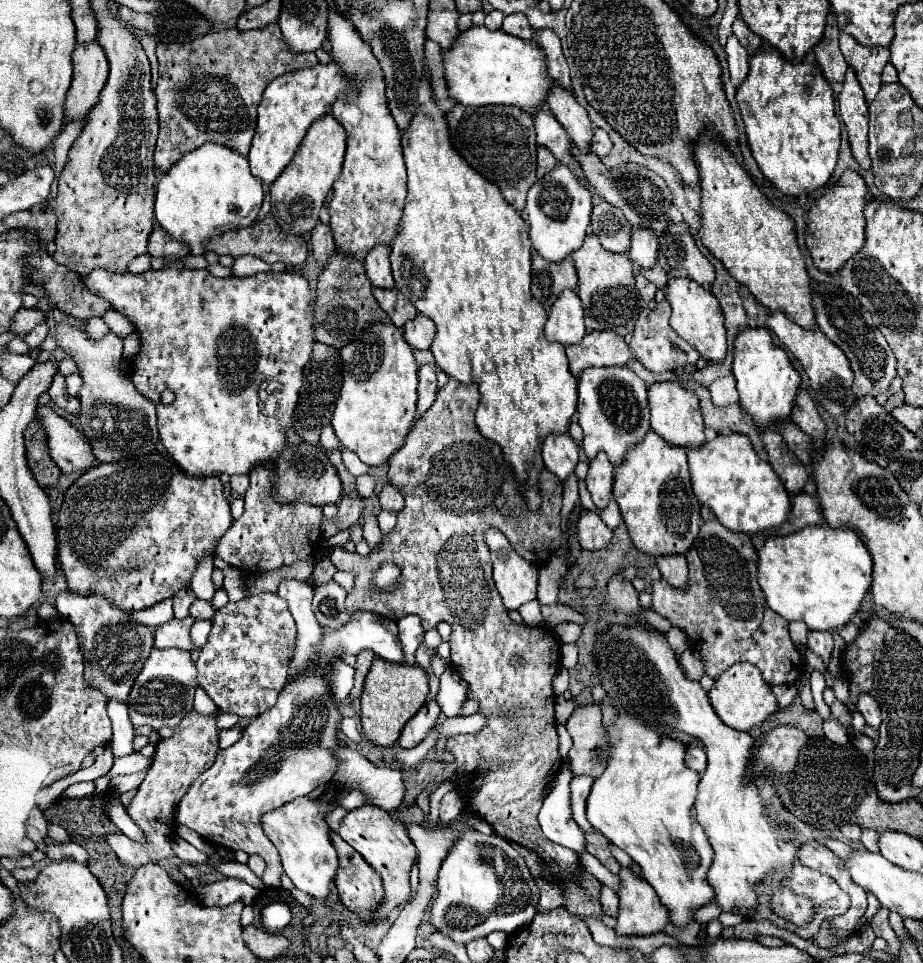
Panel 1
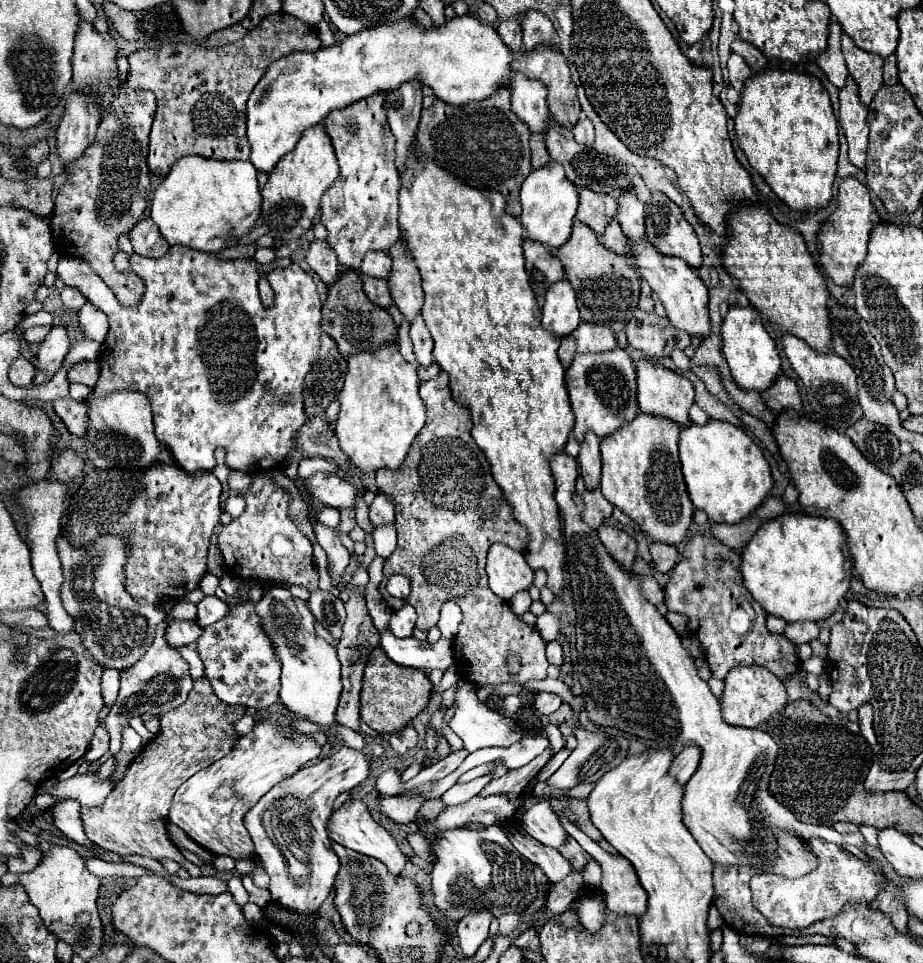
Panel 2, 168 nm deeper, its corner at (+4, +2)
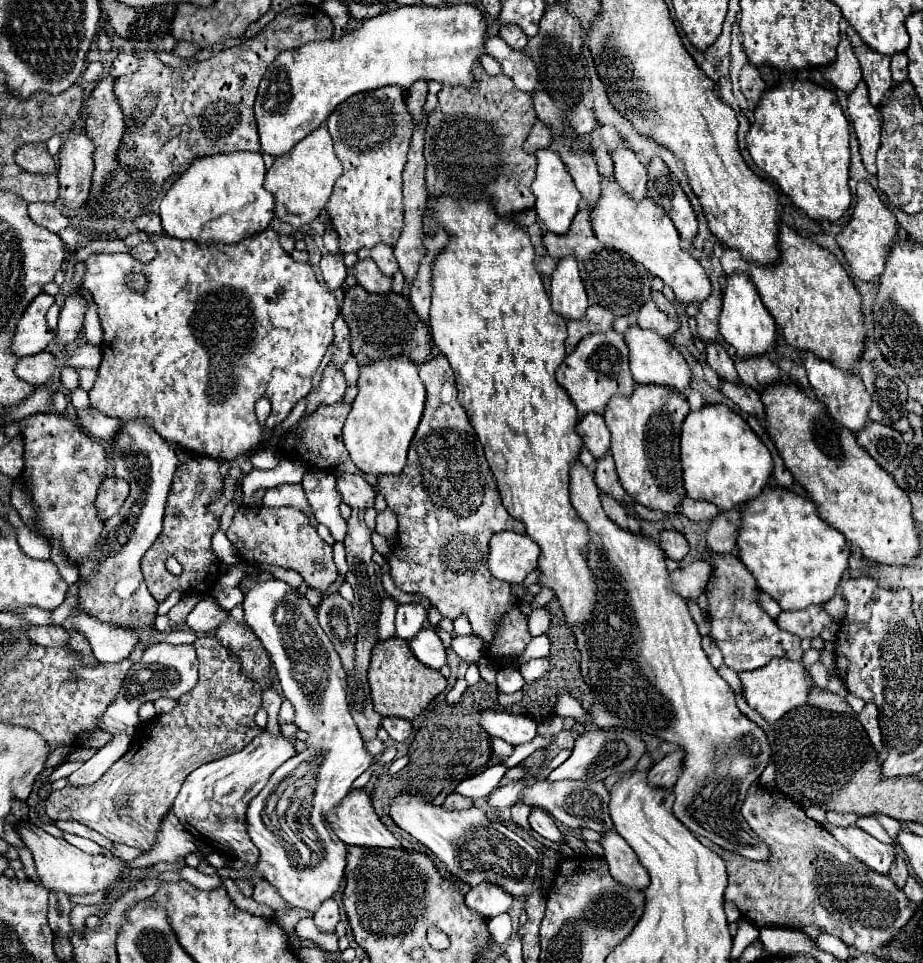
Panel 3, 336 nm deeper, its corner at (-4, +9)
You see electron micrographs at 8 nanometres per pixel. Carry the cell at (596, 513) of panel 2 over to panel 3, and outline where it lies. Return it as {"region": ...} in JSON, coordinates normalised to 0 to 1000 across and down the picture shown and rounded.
{"region":[[[658,470],[653,477],[647,479],[647,489],[645,489],[645,502],[647,506],[666,516],[668,520],[677,520],[681,514],[675,510],[673,502],[671,502],[671,495],[668,495],[668,489],[666,489],[666,479],[662,475],[662,470]]]}

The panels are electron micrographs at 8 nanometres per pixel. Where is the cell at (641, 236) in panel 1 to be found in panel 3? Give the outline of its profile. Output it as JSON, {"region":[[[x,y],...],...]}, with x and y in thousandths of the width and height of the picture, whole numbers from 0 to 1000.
{"region":[[[671,144],[668,157],[662,161],[666,171],[666,186],[668,190],[686,205],[697,207],[701,205],[701,178],[690,165],[690,161],[684,157],[681,148],[677,144]]]}

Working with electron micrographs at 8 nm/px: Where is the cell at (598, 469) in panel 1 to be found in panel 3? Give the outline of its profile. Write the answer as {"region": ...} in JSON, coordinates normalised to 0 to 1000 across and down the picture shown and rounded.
{"region":[[[634,431],[625,437],[623,448],[629,452],[634,466],[638,466],[647,477],[651,477],[660,468],[660,445],[651,431]]]}

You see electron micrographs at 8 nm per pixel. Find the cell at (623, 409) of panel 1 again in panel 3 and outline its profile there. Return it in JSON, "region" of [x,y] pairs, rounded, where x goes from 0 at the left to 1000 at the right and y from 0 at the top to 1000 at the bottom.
{"region":[[[658,344],[653,348],[634,348],[627,354],[627,360],[603,383],[603,398],[614,406],[619,416],[625,423],[627,435],[636,429],[653,429],[660,414],[666,410],[684,410],[688,396],[684,394],[681,373],[679,373],[679,358],[675,348],[668,344]]]}

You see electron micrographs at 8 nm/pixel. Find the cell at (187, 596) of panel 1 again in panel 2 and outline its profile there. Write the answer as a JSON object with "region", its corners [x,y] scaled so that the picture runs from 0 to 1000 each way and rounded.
{"region":[[[179,642],[174,646],[174,650],[168,652],[168,663],[164,673],[151,683],[151,687],[146,692],[142,692],[140,696],[131,698],[131,717],[127,723],[125,733],[120,735],[118,744],[114,746],[114,756],[120,764],[120,775],[118,781],[127,783],[127,777],[131,775],[131,756],[133,752],[140,752],[140,746],[144,744],[155,744],[155,741],[166,741],[166,744],[177,744],[183,737],[190,737],[192,733],[196,733],[203,727],[203,721],[209,712],[209,706],[205,702],[205,692],[198,685],[198,681],[194,679],[194,675],[185,673],[179,667],[179,646],[183,642]]]}

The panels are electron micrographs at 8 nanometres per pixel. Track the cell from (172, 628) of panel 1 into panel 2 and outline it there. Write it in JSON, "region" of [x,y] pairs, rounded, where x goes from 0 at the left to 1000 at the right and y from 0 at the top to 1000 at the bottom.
{"region":[[[190,644],[181,650],[181,667],[185,671],[205,671],[209,667],[213,667],[213,663],[220,658],[220,654],[213,650],[213,646],[209,644]]]}

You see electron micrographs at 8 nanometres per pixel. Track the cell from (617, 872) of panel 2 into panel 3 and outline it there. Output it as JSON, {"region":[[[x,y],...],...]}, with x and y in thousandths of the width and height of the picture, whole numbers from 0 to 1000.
{"region":[[[666,863],[658,865],[651,871],[651,880],[655,882],[655,894],[660,898],[662,909],[666,915],[675,917],[679,923],[699,923],[703,919],[703,907],[692,896],[688,884],[681,880],[679,873]]]}

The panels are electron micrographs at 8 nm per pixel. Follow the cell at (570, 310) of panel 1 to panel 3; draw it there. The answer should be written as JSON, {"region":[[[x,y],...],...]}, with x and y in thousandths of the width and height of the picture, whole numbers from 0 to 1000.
{"region":[[[606,269],[597,283],[597,317],[612,331],[632,331],[638,313],[623,269]]]}

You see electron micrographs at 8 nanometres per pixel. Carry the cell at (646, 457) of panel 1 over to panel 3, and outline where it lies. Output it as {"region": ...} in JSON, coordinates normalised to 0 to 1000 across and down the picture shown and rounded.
{"region":[[[688,400],[681,412],[662,412],[653,435],[662,448],[662,470],[666,475],[668,493],[675,508],[690,522],[718,531],[731,533],[738,529],[738,518],[742,516],[738,477],[736,477],[736,452],[738,439],[744,433],[746,418],[727,402],[701,402]]]}

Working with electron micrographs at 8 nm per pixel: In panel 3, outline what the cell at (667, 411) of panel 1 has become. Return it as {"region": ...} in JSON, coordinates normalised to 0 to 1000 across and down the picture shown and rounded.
{"region":[[[681,337],[681,342],[675,346],[677,356],[681,360],[681,381],[686,387],[686,394],[694,400],[710,398],[710,400],[723,400],[731,402],[736,408],[742,408],[746,398],[749,398],[749,385],[746,379],[742,377],[740,369],[729,360],[723,352],[714,350],[710,344],[694,342],[692,337]]]}

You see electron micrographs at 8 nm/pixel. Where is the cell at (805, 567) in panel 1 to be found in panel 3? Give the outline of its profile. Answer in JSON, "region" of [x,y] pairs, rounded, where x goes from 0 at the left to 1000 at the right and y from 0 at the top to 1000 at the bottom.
{"region":[[[833,504],[803,529],[798,570],[820,610],[833,616],[850,634],[896,626],[909,610],[920,578],[915,558],[887,537],[876,518]]]}

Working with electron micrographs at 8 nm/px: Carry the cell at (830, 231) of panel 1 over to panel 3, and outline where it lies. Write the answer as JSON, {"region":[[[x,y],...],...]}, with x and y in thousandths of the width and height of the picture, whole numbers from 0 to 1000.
{"region":[[[931,188],[928,192],[928,205],[926,205],[926,219],[922,229],[913,236],[913,240],[907,244],[907,252],[915,263],[915,269],[922,277],[922,281],[935,290],[935,292],[946,292],[950,290],[957,279],[959,279],[959,271],[961,265],[965,261],[965,256],[972,250],[972,227],[970,223],[959,215],[959,211],[952,207],[950,198],[939,190],[939,188]]]}

